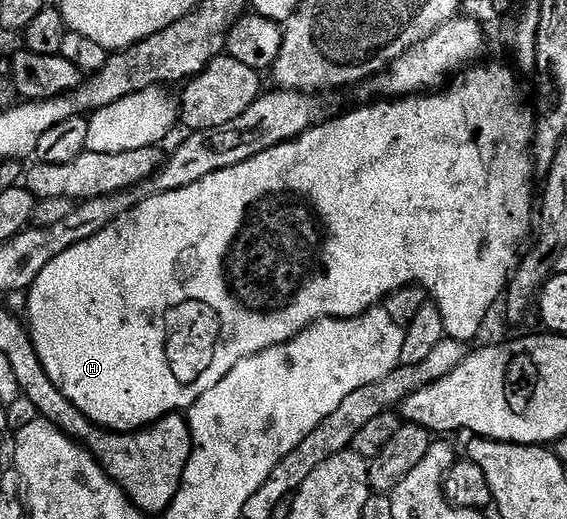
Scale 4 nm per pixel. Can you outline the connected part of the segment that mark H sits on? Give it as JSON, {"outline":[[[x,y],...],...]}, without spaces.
{"outline":[[[479,62],[474,66],[464,67],[461,74],[456,75],[446,85],[445,93],[447,92],[447,96],[439,96],[443,94],[416,94],[398,98],[379,98],[371,102],[375,104],[367,104],[364,108],[355,108],[352,112],[345,113],[344,116],[335,116],[332,120],[330,118],[324,119],[316,124],[314,128],[309,129],[308,132],[300,134],[296,140],[287,140],[283,144],[273,146],[269,150],[265,150],[261,154],[257,154],[253,158],[249,158],[232,168],[217,170],[213,174],[209,174],[201,182],[193,182],[193,186],[185,186],[181,190],[173,190],[172,192],[157,192],[148,195],[147,199],[142,200],[137,207],[130,208],[128,212],[118,216],[112,224],[105,226],[105,230],[101,230],[101,234],[97,234],[93,238],[89,238],[85,242],[65,250],[65,254],[57,254],[57,258],[53,258],[53,262],[49,262],[49,266],[45,266],[45,270],[41,270],[41,274],[37,274],[37,278],[31,284],[27,293],[27,309],[25,311],[25,320],[29,325],[31,341],[37,350],[37,358],[41,358],[41,366],[45,370],[45,374],[49,374],[53,386],[57,386],[57,390],[61,390],[61,394],[65,394],[65,398],[69,398],[69,402],[73,402],[73,406],[77,406],[77,410],[81,410],[81,414],[85,414],[85,418],[92,420],[98,428],[105,428],[109,432],[137,432],[140,428],[153,425],[165,416],[191,408],[193,402],[197,402],[197,398],[201,398],[201,394],[205,394],[205,390],[213,390],[213,386],[217,386],[217,382],[221,382],[221,378],[225,378],[225,374],[229,374],[229,370],[233,370],[233,366],[237,366],[237,362],[241,362],[253,354],[261,354],[273,346],[281,346],[285,342],[289,342],[297,334],[304,332],[310,324],[315,324],[319,320],[348,320],[354,316],[360,316],[362,312],[368,312],[370,308],[374,308],[380,302],[386,300],[390,292],[395,292],[398,288],[408,286],[422,288],[433,301],[435,309],[439,311],[443,319],[443,331],[446,339],[471,342],[471,339],[482,330],[483,323],[486,322],[487,315],[491,312],[491,307],[498,300],[500,303],[507,281],[510,280],[512,271],[520,259],[521,249],[524,247],[523,239],[526,238],[527,231],[529,231],[529,236],[533,228],[533,206],[531,210],[533,161],[531,158],[531,145],[535,139],[535,121],[537,116],[533,111],[532,105],[530,108],[523,101],[523,88],[519,85],[518,80],[520,77],[510,63],[507,63],[508,65],[483,63]]]}

